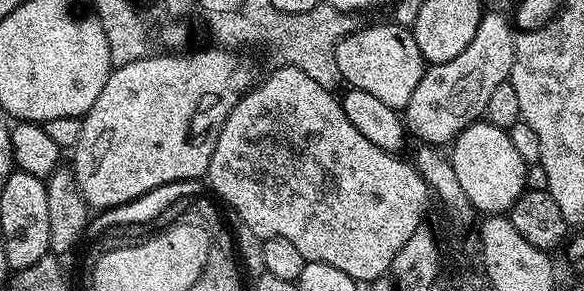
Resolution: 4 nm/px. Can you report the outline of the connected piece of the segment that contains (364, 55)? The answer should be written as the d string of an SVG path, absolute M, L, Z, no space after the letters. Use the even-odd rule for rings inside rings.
M389 24L359 27L355 33L348 34L336 47L336 63L339 78L349 88L368 91L368 95L388 103L388 107L402 111L408 99L412 99L416 83L420 83L424 62L413 32L405 25Z

